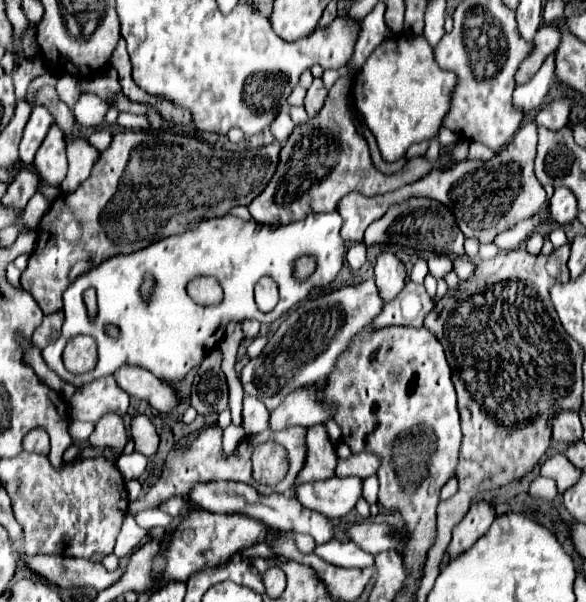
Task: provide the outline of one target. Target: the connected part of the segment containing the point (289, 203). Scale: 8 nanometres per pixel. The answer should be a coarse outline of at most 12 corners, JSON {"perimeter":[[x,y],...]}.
{"perimeter":[[338,79],[318,116],[284,140],[248,206],[258,224],[336,212],[350,192],[386,194],[438,164],[386,176],[370,162]]}

